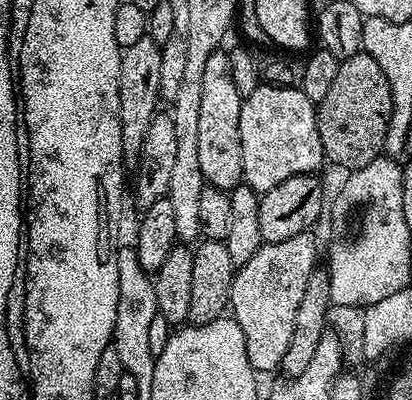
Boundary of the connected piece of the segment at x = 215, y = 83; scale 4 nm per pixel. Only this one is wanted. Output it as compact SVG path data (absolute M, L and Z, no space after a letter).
M220 51L209 55L205 63L205 87L201 91L201 135L197 138L197 155L201 158L201 175L206 184L233 190L244 184L241 159L241 107L243 97L229 71L230 56Z

